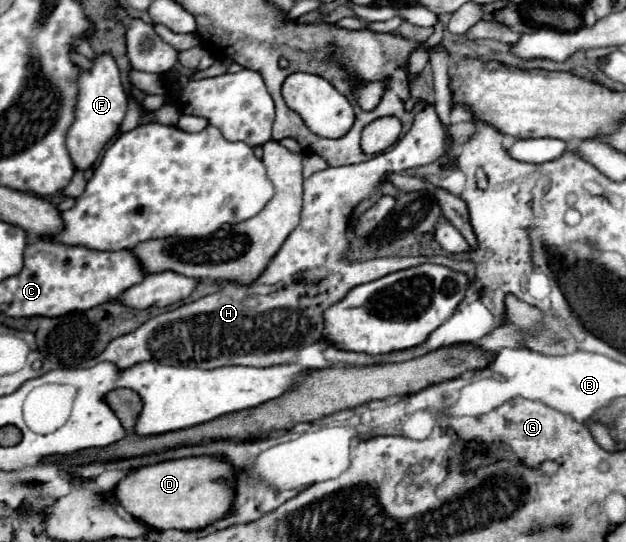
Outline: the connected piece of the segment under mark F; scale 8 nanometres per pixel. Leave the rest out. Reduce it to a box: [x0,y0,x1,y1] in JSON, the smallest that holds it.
[66,53,128,171]

